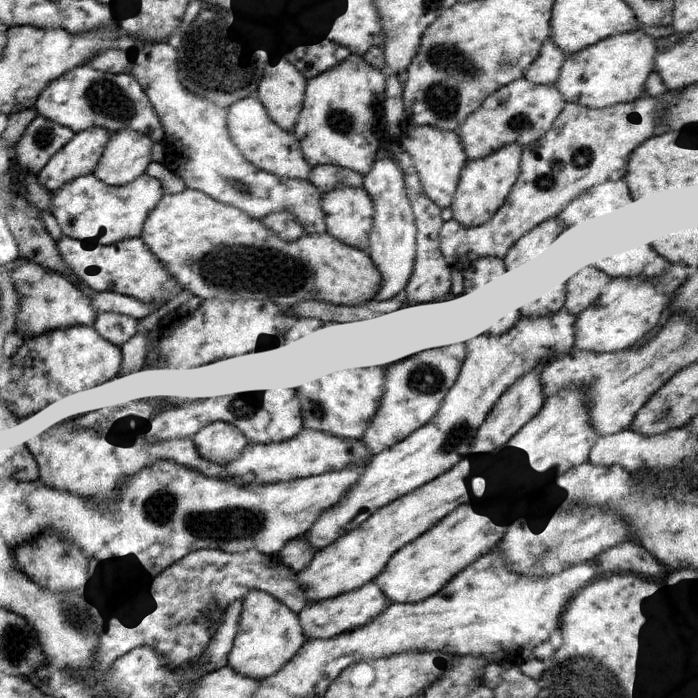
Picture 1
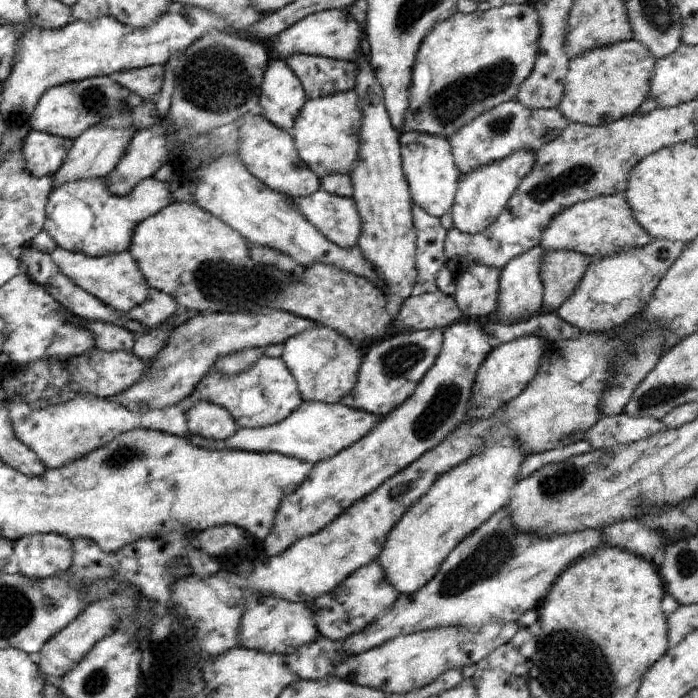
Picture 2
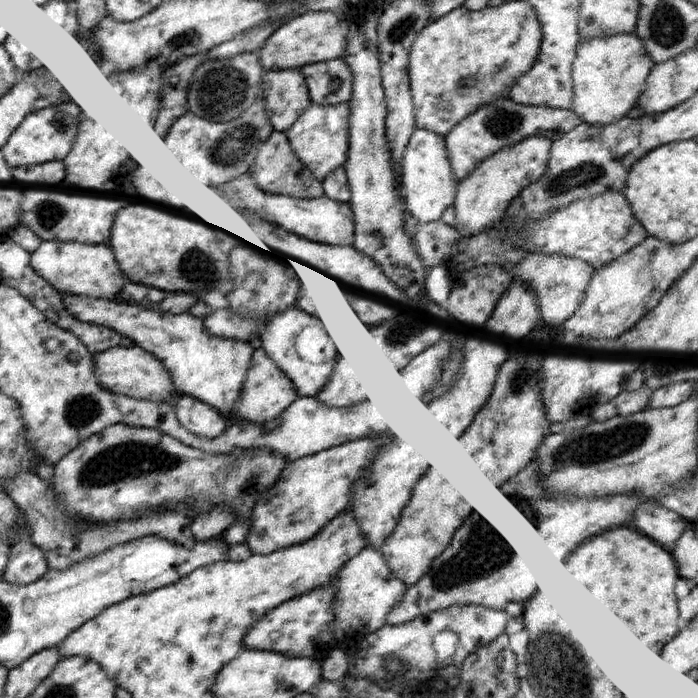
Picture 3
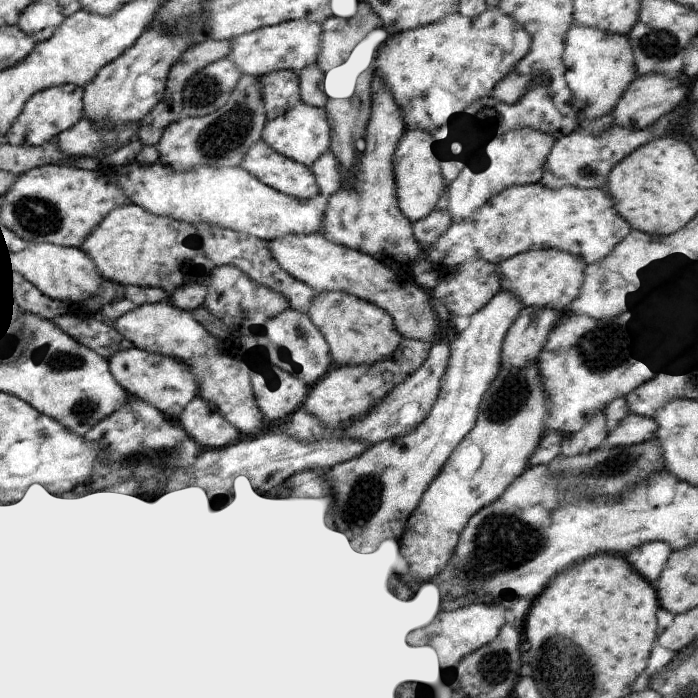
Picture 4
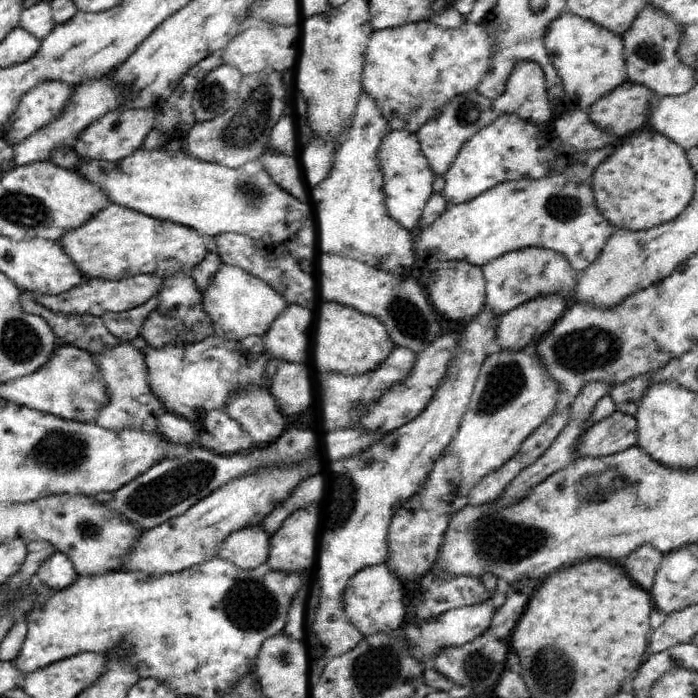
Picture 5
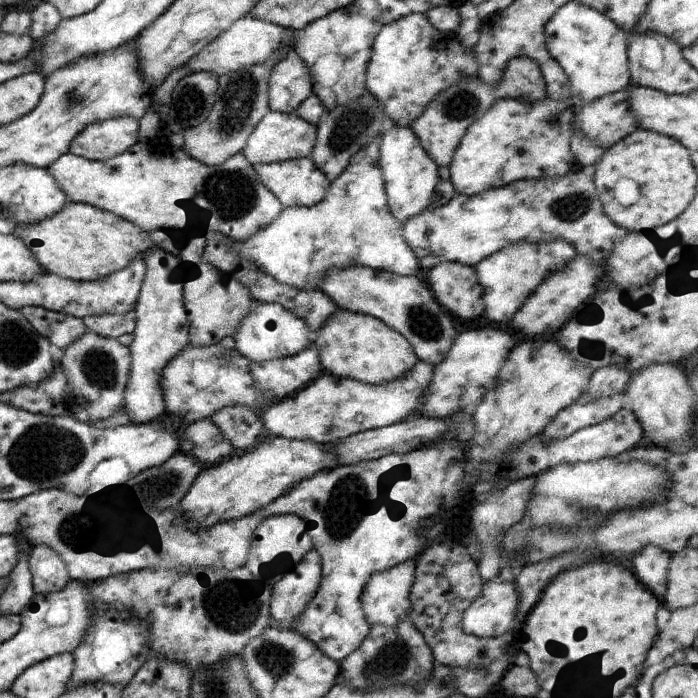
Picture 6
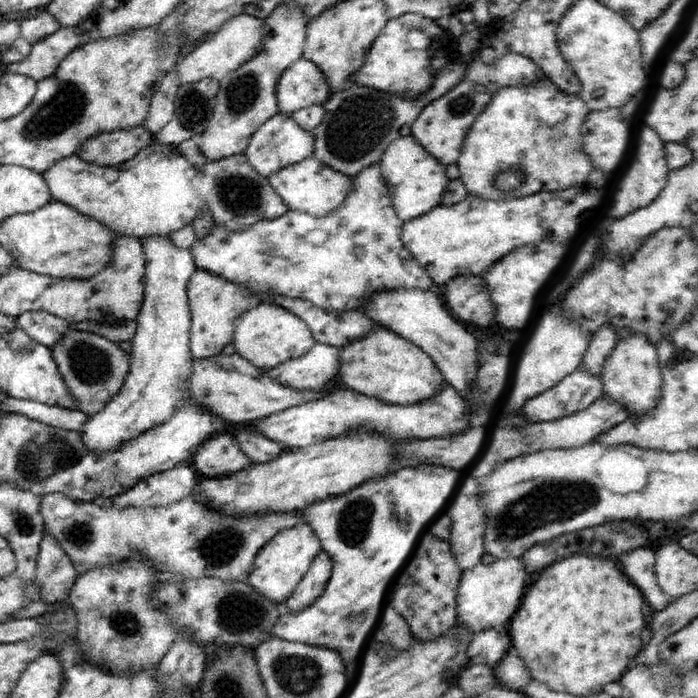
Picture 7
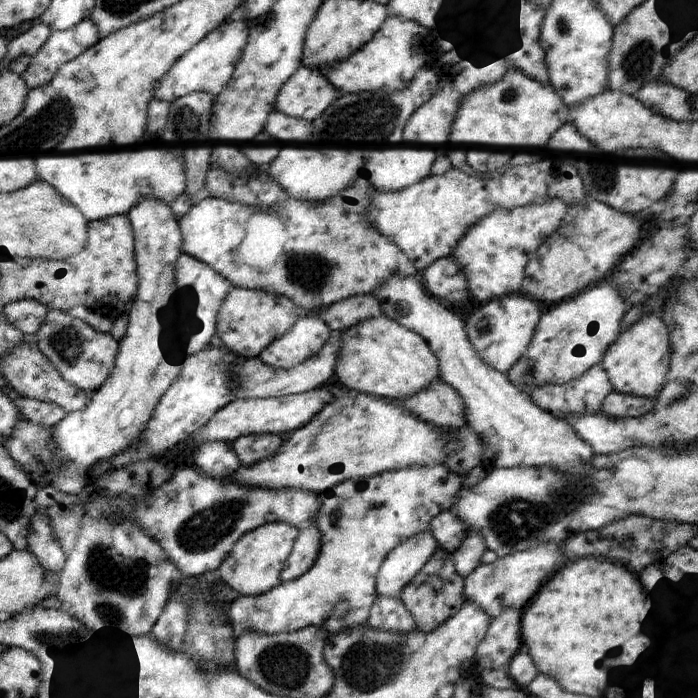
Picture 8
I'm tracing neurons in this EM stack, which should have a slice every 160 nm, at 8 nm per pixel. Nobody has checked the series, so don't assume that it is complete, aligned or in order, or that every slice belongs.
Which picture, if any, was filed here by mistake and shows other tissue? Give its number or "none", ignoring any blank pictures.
none

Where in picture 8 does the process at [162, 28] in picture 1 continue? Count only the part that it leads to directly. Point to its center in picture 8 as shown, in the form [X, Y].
[75, 5]

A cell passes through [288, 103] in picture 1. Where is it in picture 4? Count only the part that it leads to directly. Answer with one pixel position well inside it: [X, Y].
[280, 91]

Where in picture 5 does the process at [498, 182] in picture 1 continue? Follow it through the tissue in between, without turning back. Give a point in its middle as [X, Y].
[512, 149]

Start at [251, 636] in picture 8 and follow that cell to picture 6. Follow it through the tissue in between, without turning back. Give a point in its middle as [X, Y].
[288, 672]

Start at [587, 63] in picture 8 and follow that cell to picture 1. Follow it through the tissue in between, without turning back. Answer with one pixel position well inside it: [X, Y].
[614, 72]

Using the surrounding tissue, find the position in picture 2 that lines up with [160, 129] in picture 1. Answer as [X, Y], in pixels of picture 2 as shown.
[164, 140]

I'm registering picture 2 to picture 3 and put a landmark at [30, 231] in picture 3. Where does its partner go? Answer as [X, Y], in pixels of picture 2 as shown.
[33, 238]

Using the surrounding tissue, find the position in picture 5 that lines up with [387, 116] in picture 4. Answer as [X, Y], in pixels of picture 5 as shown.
[378, 116]

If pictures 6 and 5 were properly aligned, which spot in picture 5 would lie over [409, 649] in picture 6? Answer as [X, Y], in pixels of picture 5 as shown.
[398, 649]

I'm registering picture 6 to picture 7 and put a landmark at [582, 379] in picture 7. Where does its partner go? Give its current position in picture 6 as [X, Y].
[599, 388]

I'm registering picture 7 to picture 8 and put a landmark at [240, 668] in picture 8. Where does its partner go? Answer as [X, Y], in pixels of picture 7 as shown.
[257, 680]

